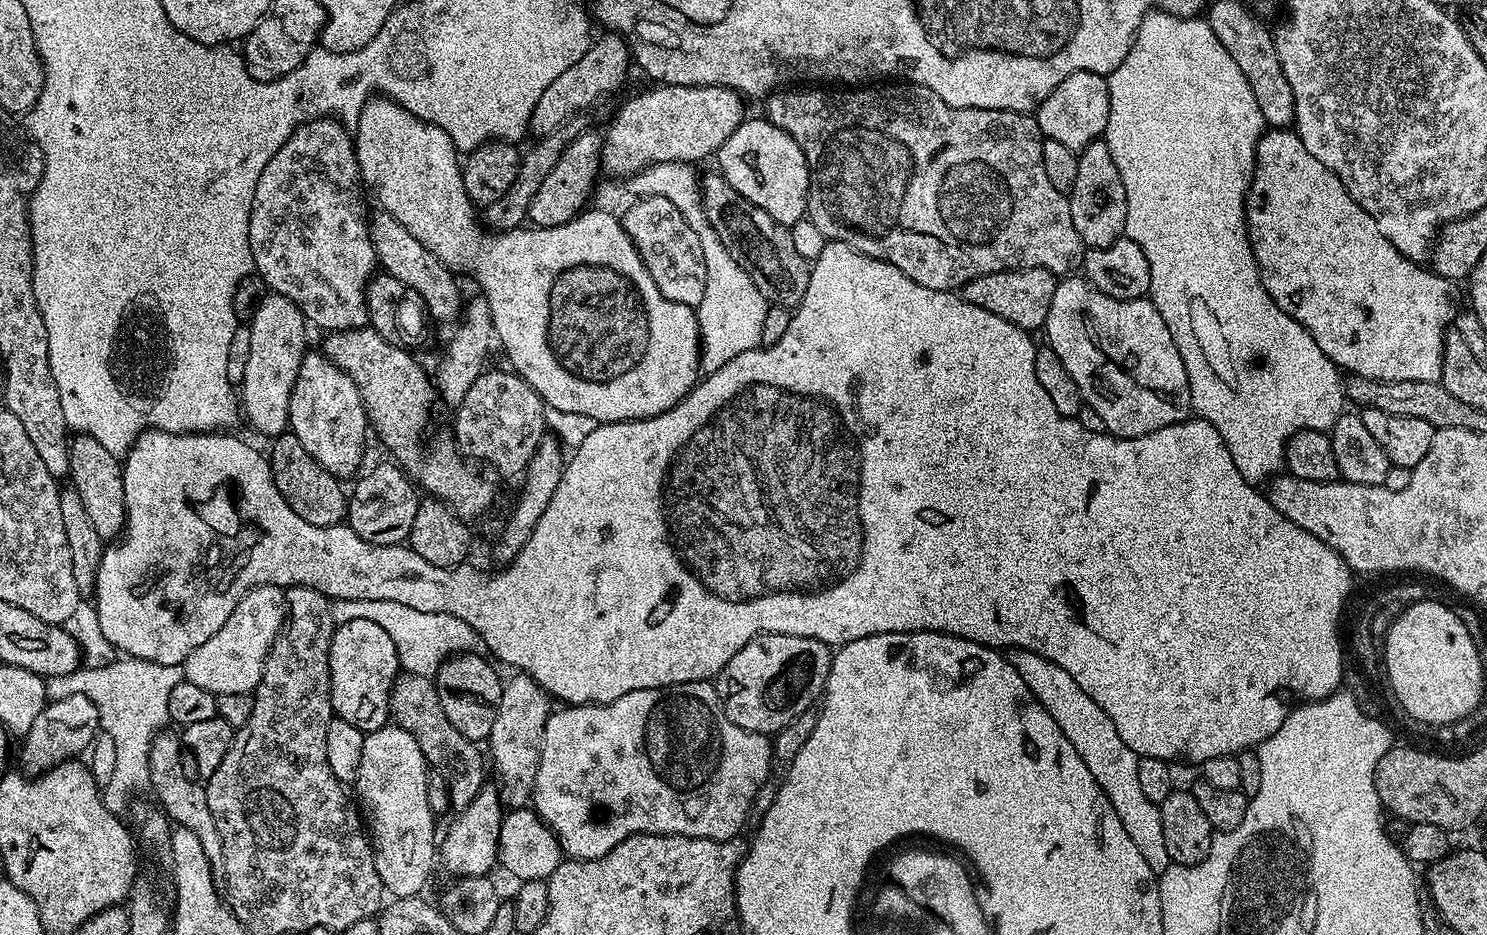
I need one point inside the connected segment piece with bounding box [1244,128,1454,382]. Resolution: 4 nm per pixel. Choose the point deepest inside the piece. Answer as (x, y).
(1376, 314)

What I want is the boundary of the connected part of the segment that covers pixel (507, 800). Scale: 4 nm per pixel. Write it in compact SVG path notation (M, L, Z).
M527 674L507 677L502 690L502 702L496 707L494 730L490 730L486 748L489 748L487 751L490 753L491 767L493 764L500 775L500 799L509 809L523 808L533 799L542 754L542 738L550 715L548 704L548 693L539 688Z

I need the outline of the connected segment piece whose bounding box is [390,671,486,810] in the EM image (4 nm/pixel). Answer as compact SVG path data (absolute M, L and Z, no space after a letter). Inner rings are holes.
M401 671L392 686L390 706L392 707L391 719L399 727L414 734L428 762L429 769L442 774L448 787L452 808L462 810L470 806L470 802L474 802L476 795L486 786L486 780L484 780L486 756L477 741L466 738L458 734L458 730L454 730L450 718L446 718L446 710L442 710L442 702L438 698L438 690L433 677Z

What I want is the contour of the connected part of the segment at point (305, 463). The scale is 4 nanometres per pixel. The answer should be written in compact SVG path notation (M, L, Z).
M290 430L275 437L271 441L270 463L272 465L272 477L274 486L286 498L290 510L298 514L298 518L306 518L310 526L334 526L345 523L348 515L348 496L345 485L332 476L314 458L310 458L306 446L298 442L298 438Z

